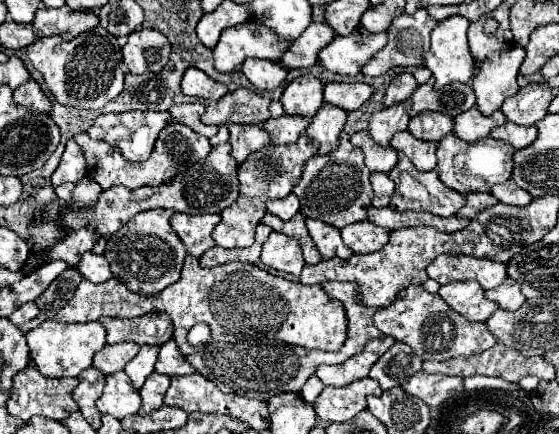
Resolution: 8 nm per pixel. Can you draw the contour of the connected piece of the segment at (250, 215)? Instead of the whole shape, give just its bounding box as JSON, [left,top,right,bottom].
[212,135,318,247]

